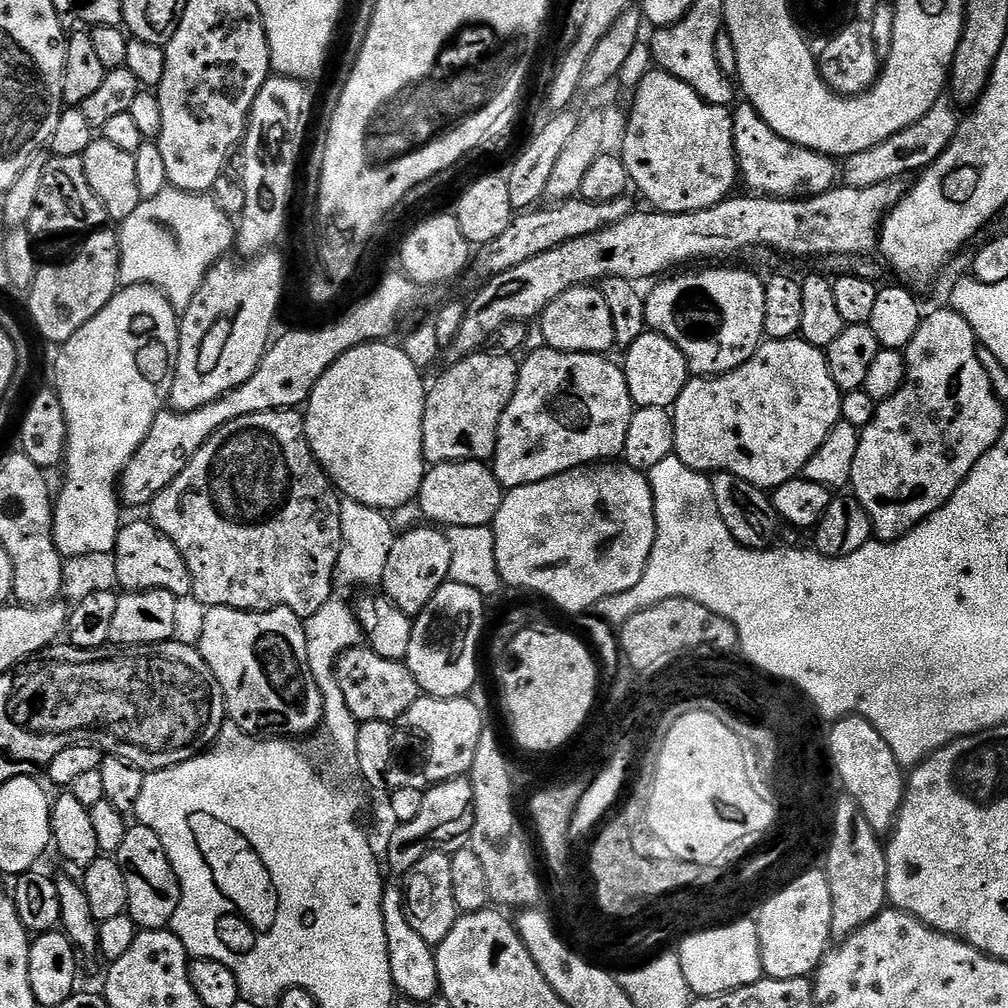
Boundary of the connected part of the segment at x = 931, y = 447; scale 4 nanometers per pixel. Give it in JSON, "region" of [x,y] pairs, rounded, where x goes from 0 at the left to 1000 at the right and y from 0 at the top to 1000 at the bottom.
{"region":[[[940,304],[922,313],[920,311],[896,350],[899,373],[895,383],[883,395],[869,401],[869,409],[863,419],[853,426],[843,481],[844,491],[849,493],[863,514],[866,533],[873,538],[898,532],[904,524],[927,510],[927,506],[934,504],[946,486],[954,482],[962,466],[966,466],[970,454],[990,438],[998,423],[996,401],[984,386],[984,377],[972,358],[968,332],[954,312]]]}

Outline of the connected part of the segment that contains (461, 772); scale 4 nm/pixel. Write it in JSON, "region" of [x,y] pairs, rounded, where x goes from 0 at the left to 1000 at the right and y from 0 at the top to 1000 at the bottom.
{"region":[[[417,689],[407,700],[403,717],[409,722],[421,725],[421,734],[425,743],[421,746],[421,770],[426,779],[438,778],[446,772],[464,770],[470,760],[470,748],[474,748],[474,736],[482,714],[474,699],[464,690],[435,692]]]}

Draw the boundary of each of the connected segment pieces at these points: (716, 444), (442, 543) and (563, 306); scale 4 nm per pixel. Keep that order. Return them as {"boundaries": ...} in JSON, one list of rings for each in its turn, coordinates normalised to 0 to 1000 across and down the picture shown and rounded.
{"boundaries":[[[[796,335],[789,337],[759,336],[755,340],[754,346],[736,363],[732,363],[716,373],[684,376],[683,382],[679,384],[677,391],[671,396],[670,402],[666,406],[669,419],[669,450],[690,468],[699,470],[723,468],[724,471],[731,471],[732,474],[739,475],[740,478],[744,478],[754,485],[765,486],[776,482],[776,478],[784,478],[789,472],[797,469],[800,458],[804,458],[808,446],[812,446],[812,442],[815,442],[815,438],[819,438],[819,431],[823,431],[823,427],[827,427],[827,423],[835,415],[833,412],[834,396],[835,391],[831,387],[831,383],[827,383],[827,375],[823,375],[821,354],[814,346],[804,343]]],[[[421,522],[425,524],[409,524],[406,528],[397,528],[393,537],[387,542],[387,554],[383,554],[383,565],[379,576],[380,590],[385,592],[395,605],[410,613],[416,611],[419,604],[425,600],[427,593],[431,593],[433,586],[444,575],[446,565],[446,538],[443,527],[433,522]]],[[[576,284],[565,286],[554,292],[542,308],[534,314],[536,329],[540,332],[539,340],[555,349],[589,349],[603,351],[608,348],[609,319],[605,319],[605,308],[601,296],[597,296],[594,285]]]]}

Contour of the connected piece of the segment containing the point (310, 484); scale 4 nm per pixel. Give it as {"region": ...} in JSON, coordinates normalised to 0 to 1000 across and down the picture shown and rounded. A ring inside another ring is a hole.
{"region":[[[277,405],[276,407],[264,407],[256,411],[244,411],[240,415],[232,415],[232,419],[224,419],[215,429],[208,434],[188,454],[185,466],[156,490],[150,498],[149,518],[157,524],[173,542],[177,542],[177,550],[185,558],[190,574],[189,594],[202,599],[203,604],[208,603],[235,603],[241,607],[267,607],[270,603],[287,603],[292,605],[299,613],[305,613],[315,609],[323,597],[330,594],[329,579],[333,570],[333,559],[339,539],[339,514],[337,513],[338,493],[329,482],[328,476],[321,468],[320,462],[313,456],[313,452],[308,446],[306,436],[302,430],[302,413],[297,408]]]}

